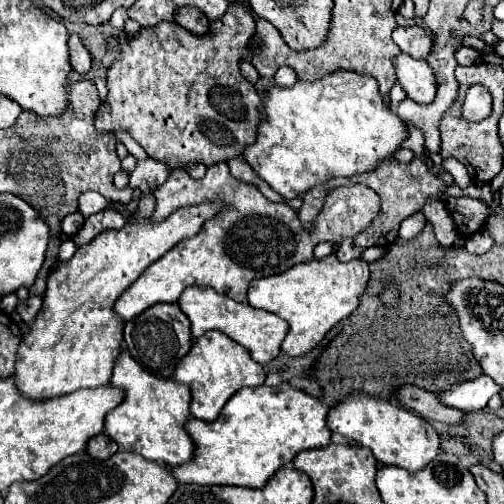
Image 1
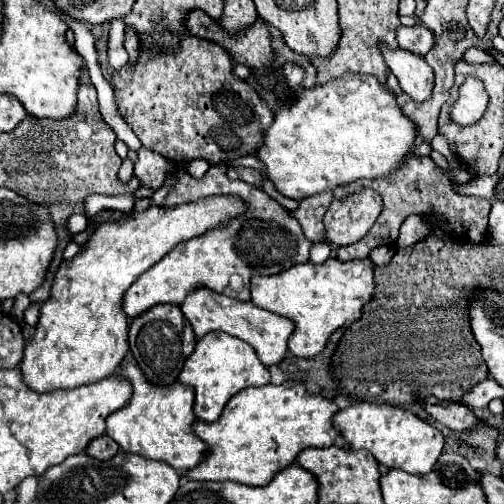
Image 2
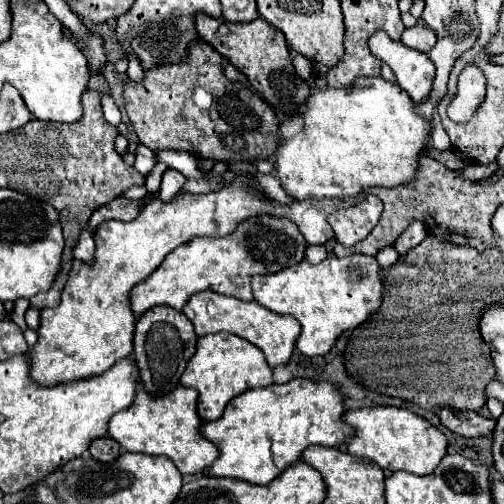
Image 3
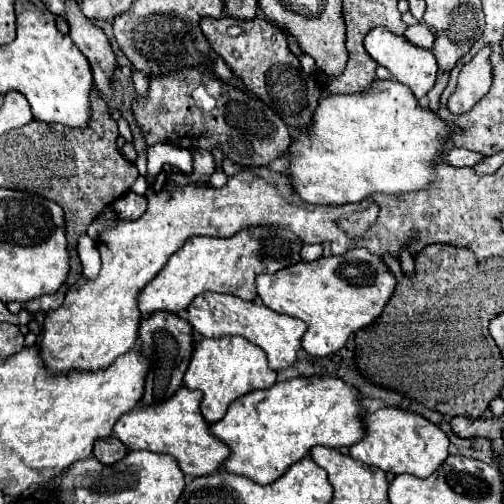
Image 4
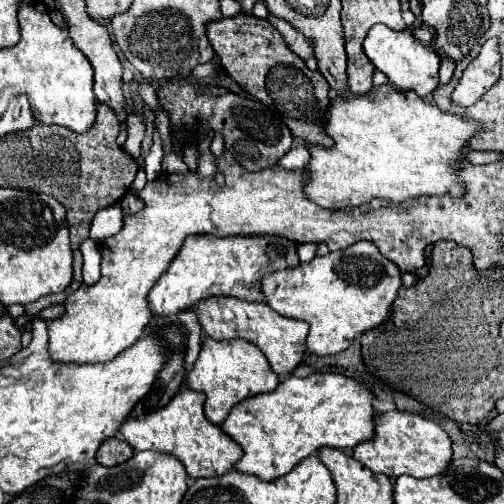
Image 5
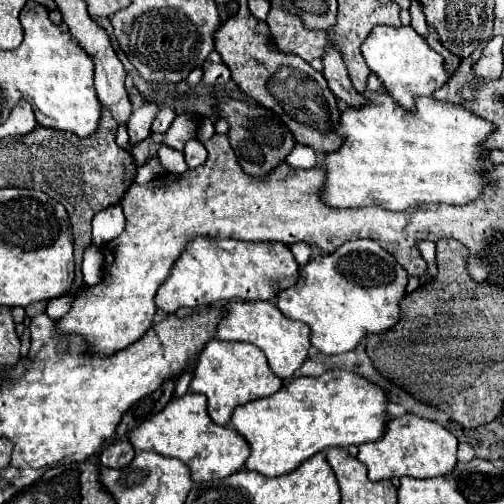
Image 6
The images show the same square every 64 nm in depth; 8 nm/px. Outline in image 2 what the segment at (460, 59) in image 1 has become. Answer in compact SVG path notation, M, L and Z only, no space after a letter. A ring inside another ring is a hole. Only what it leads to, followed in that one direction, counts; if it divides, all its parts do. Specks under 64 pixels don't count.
M475 47L466 50L463 59L468 63L488 63L493 64L496 60L489 53Z

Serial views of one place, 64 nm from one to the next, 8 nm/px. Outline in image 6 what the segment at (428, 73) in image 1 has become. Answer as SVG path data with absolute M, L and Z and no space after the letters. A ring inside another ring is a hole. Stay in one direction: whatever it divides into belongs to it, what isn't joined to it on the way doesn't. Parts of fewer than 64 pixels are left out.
M412 26L372 28L372 32L362 44L362 56L368 68L382 78L384 90L388 90L390 96L408 110L414 108L414 98L432 96L432 92L448 80L448 74L444 70L444 58L438 52L434 52L426 44L426 40L416 34Z

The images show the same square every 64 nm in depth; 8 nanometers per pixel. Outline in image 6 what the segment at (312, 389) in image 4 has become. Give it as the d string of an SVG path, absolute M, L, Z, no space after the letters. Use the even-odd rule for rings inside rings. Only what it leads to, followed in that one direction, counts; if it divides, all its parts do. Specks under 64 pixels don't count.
M328 370L316 378L304 378L304 376L296 378L294 376L292 380L284 382L284 386L276 394L238 406L228 426L234 428L250 446L250 456L244 468L256 470L268 478L276 478L276 476L284 476L296 470L306 458L326 448L332 448L332 446L348 448L348 446L358 446L362 442L378 440L384 434L386 420L388 420L386 396L378 386L374 386L366 378L360 378L344 370Z

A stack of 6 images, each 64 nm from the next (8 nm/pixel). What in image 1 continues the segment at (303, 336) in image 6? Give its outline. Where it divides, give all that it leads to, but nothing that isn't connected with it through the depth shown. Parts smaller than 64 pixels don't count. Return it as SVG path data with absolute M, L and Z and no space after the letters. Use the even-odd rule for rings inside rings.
M188 286L182 292L182 296L178 300L178 306L188 316L190 330L192 330L194 338L200 338L208 330L220 330L226 336L230 336L234 342L242 344L250 352L252 360L260 362L260 364L266 364L266 362L270 362L272 358L278 356L280 342L284 340L284 336L288 332L288 324L282 318L278 318L276 314L252 308L250 304L234 302L232 298L226 298L218 292L214 292L212 288Z

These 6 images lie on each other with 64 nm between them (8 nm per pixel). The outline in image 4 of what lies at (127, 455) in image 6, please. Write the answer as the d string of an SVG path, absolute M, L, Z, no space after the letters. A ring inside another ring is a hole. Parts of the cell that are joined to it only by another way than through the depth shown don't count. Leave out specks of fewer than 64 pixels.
M108 436L104 440L96 440L92 454L102 464L114 464L126 456L126 446L118 438Z

